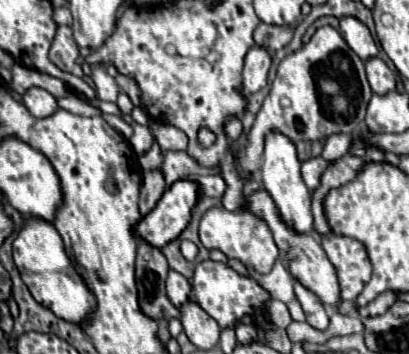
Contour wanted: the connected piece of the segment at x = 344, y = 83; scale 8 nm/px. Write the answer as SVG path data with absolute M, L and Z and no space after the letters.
M321 27L307 45L279 63L277 77L247 135L249 145L239 153L237 165L247 173L259 171L263 141L269 131L281 131L293 143L317 141L333 133L355 133L363 125L369 99L371 87L365 77L363 61L347 47L335 27Z

